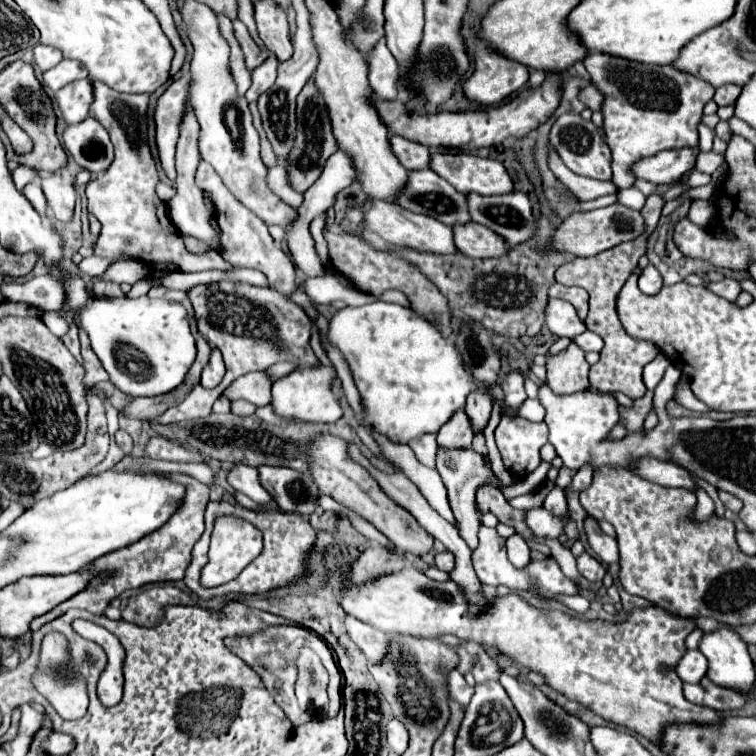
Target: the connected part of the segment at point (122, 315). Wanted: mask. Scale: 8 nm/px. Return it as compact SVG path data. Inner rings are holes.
M67 275L63 283L65 309L77 317L77 327L89 335L95 355L117 389L131 397L155 397L169 393L183 383L189 367L195 361L197 347L189 329L187 311L181 303L149 297L95 297L81 275ZM121 343L133 349L117 349ZM141 353L147 359L141 359Z

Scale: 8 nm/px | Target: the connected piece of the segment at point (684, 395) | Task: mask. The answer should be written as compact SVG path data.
M677 383L675 386L675 401L685 408L699 413L707 413L711 411L711 409L702 401L699 401L697 397L695 397L694 393L690 389L690 385L688 384L679 384Z

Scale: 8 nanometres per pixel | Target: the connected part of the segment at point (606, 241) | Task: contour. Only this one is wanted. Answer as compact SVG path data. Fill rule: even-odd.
M615 203L611 207L587 211L587 213L571 213L555 231L553 231L553 241L551 249L571 253L575 257L593 257L601 251L607 251L623 241L637 239L643 233L643 217L639 211L627 209L621 203Z

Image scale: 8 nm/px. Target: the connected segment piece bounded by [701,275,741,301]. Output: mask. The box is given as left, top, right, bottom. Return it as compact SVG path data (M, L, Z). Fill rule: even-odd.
M701 275L705 281L707 281L707 287L715 293L715 295L719 295L719 297L723 297L723 299L727 299L727 301L735 301L737 297L739 297L739 293L741 293L741 285L735 281L735 279L723 279L723 281L719 281L719 283L711 283L705 275Z

